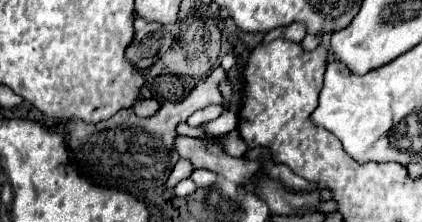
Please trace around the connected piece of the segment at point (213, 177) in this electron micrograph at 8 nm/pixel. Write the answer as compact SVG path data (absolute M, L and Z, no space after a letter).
M196 169L192 173L192 179L202 189L212 189L212 187L218 187L218 183L220 183L220 177L208 169Z

